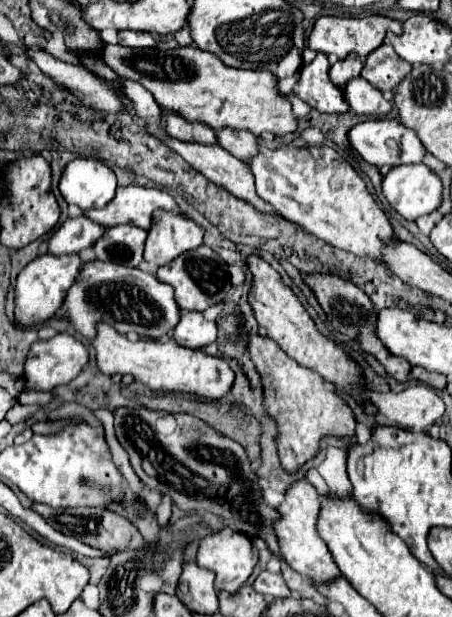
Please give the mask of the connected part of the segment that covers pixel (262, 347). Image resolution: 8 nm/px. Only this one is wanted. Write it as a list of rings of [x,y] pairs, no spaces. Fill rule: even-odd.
[[[250,337],[250,357],[264,381],[264,407],[278,423],[278,453],[282,469],[286,473],[296,473],[300,467],[314,459],[320,451],[320,441],[324,437],[354,437],[356,419],[346,405],[346,401],[326,383],[318,373],[312,373],[306,367],[300,367],[290,359],[272,339],[268,337]]]

